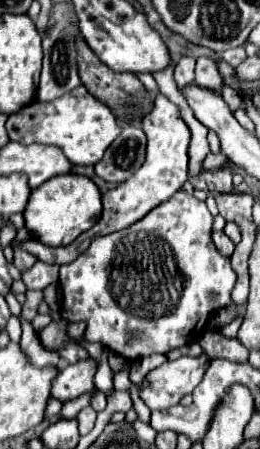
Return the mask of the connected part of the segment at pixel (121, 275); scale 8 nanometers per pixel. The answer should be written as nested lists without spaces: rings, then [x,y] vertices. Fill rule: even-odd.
[[[179,191],[175,193],[175,197],[171,197],[171,201],[167,201],[167,205],[159,205],[159,209],[153,209],[151,213],[147,213],[147,217],[143,217],[143,221],[137,221],[135,225],[119,231],[119,233],[111,233],[111,237],[95,237],[95,241],[91,241],[89,249],[85,253],[81,253],[73,263],[67,263],[67,265],[61,265],[61,275],[59,275],[59,289],[61,289],[61,306],[60,315],[61,320],[59,322],[52,321],[44,329],[39,332],[39,339],[47,349],[53,349],[57,351],[66,343],[75,343],[71,337],[66,333],[66,327],[74,322],[85,321],[87,323],[87,329],[85,329],[85,339],[87,341],[93,341],[93,343],[99,343],[103,347],[107,347],[109,351],[121,355],[123,359],[139,359],[139,357],[147,357],[147,355],[153,355],[153,353],[169,353],[171,349],[175,347],[181,347],[181,345],[187,345],[189,343],[189,335],[191,335],[191,341],[197,341],[201,331],[205,329],[207,321],[215,315],[215,309],[223,309],[223,305],[231,305],[231,289],[235,285],[235,271],[231,269],[231,263],[229,263],[229,257],[223,257],[213,241],[211,241],[211,227],[213,227],[213,215],[209,213],[207,205],[199,199],[195,199],[191,193],[187,191]],[[209,293],[215,293],[217,299],[211,301],[209,299]],[[131,333],[143,333],[143,337],[135,337],[135,341],[131,341]]]

